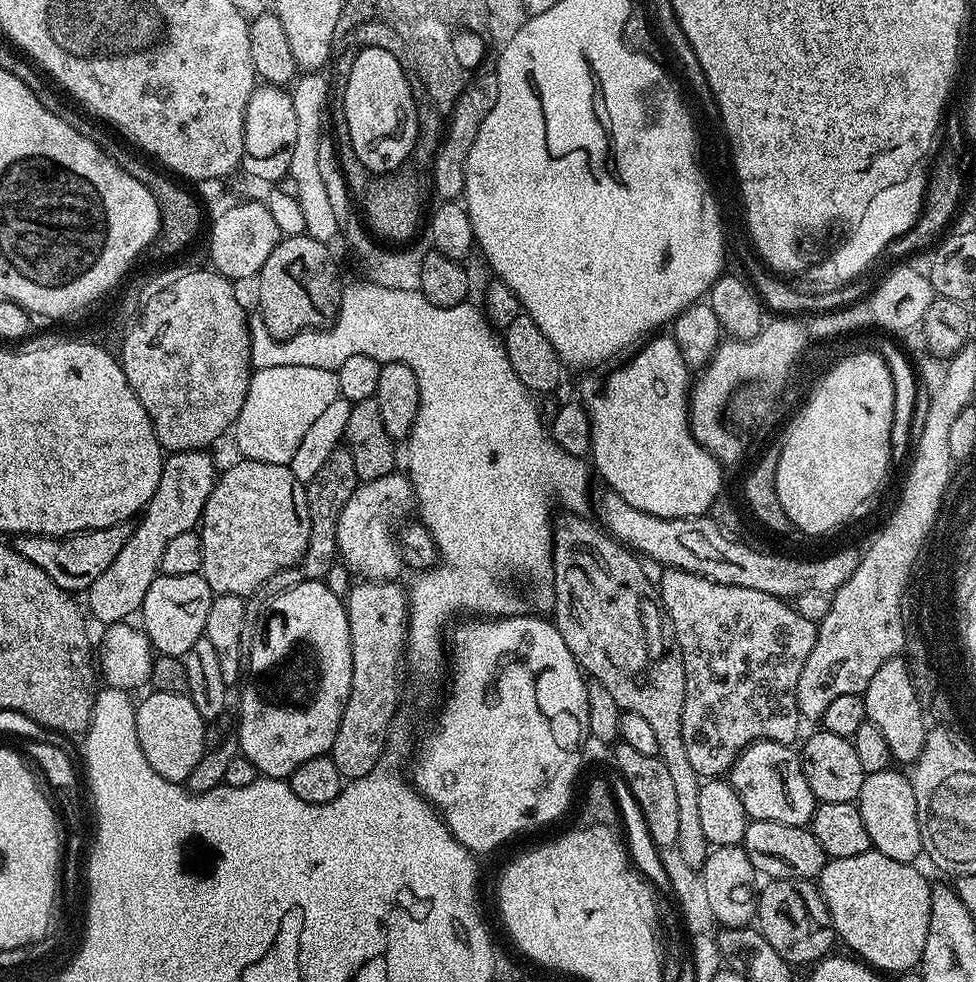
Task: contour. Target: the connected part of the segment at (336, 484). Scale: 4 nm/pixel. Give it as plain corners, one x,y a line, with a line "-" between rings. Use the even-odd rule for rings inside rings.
337,446
330,454
326,462
318,469
318,474
306,484
306,502
310,514
310,538
304,551
304,557
294,569
295,579
324,580
327,572
332,568
332,559
337,559
336,551
336,527
338,526
338,514
342,506
354,494
357,486
354,460
347,447

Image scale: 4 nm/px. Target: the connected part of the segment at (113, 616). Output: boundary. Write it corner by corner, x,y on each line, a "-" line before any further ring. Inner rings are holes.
195,448
173,452
165,459
164,469
158,478
158,490
154,490
150,502
135,521
132,537
126,542
126,546
122,546
122,551
118,558
114,558
110,570
106,570
106,574
102,574
98,582
86,589
87,611
90,616
92,611
93,618
101,620
101,625
127,621
135,612
137,615
143,609
150,582
161,575
160,563
166,545
177,534
191,532
199,525
200,517
204,514
204,503
210,498
218,479
218,467
216,468
210,453
211,451

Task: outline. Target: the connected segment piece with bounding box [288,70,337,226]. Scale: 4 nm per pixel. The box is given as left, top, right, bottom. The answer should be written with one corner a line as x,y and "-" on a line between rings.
320,70
305,71
290,88
294,114
298,118
298,142
294,142
288,176
290,181
292,180
291,187
294,189
296,201
302,206
302,218
306,218
309,226
315,224
332,226
337,223
334,209
330,206
330,198
326,195
326,185
322,182
322,173
318,171
318,146
322,139
320,115
326,112
330,104
330,80
329,77
327,80
324,74

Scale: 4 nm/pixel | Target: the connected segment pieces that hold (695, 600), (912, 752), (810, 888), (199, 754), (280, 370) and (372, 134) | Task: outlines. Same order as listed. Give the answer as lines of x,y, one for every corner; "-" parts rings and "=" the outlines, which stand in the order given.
669,568
662,574
658,585
658,599
670,621
676,645
680,647
684,673
686,674
686,702
682,706
682,742
686,742
686,758
690,758
690,766
701,778
720,778
732,767
732,763
740,757
740,750
748,747
756,740
773,740
779,744
791,745
792,739
800,732
802,717
798,710
798,678
802,674
802,666
806,666
806,658
810,658
810,650
814,650
817,621
802,618
795,607
787,599
774,594
762,594
762,590
746,590
746,586
730,586
715,584
704,576
695,576
693,572
683,572
680,568
=
888,658
882,666
878,666
878,674
870,678
870,686
862,693
866,706
867,723
878,726
882,730
882,738
886,738
886,746
890,746
890,754
897,765
915,764
922,754
926,723
920,717
922,705
916,696
908,665
903,659
=
768,880
765,885
756,898
754,920
766,942
793,966
812,966
829,955
833,951
832,943
837,943
838,937
819,887
810,880
=
155,690
149,693
144,701
136,704
136,729
142,754
146,754
146,762
150,762
150,766
158,770
162,778
184,784
190,778
190,770
194,770
194,766
198,766
204,757
206,721
186,694
166,694
=
274,366
270,370
255,369
250,386
246,390
246,402
242,402
242,410
234,425
239,455
254,462
289,465
300,441
305,437
306,430
317,421
317,417
325,409
329,408
330,402
340,397
338,378
335,372
330,370
318,370
315,366
=
361,48
355,53
352,64
348,68
347,86
343,88
348,97
348,123
352,126
352,137
356,143
356,151
361,160
372,168
385,169
397,164
401,156
408,151
415,131
415,121
412,114
411,97
408,96
407,84
400,74
398,59
390,50
382,48

